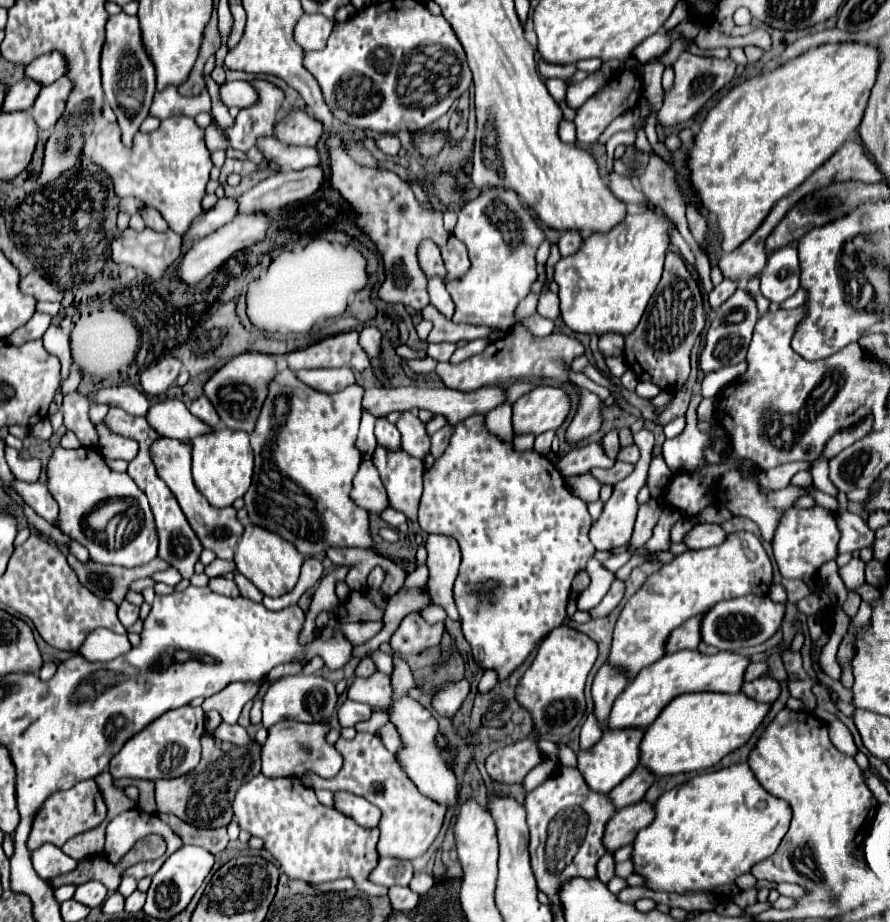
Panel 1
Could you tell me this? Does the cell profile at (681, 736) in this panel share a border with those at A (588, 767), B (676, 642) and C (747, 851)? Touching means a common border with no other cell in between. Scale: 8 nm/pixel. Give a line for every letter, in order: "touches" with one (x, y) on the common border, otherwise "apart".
A: touches (640, 745)
B: apart
C: touches (704, 770)

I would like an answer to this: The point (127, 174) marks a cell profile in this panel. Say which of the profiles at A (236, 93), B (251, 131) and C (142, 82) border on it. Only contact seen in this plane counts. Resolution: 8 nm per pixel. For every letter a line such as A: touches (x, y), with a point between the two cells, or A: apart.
A: apart
B: touches (205, 141)
C: touches (122, 141)

